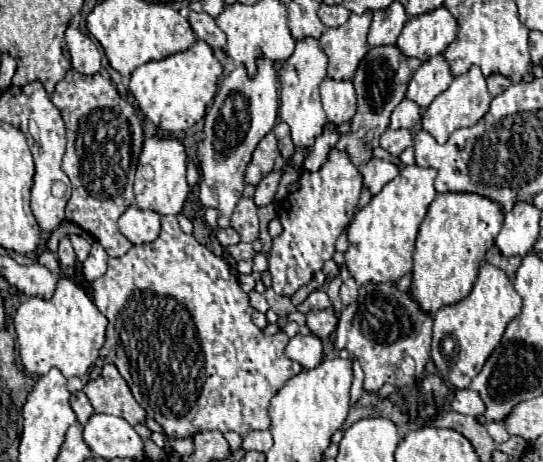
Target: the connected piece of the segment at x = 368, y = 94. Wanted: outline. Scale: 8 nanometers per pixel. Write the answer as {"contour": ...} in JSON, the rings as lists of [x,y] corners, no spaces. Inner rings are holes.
{"contour":[[[379,46],[371,48],[365,58],[361,60],[353,84],[357,92],[357,112],[351,120],[351,128],[345,136],[339,138],[335,150],[345,152],[355,166],[363,166],[373,158],[373,148],[379,146],[379,136],[387,130],[389,126],[389,116],[393,108],[405,98],[407,84],[403,86],[401,78],[397,76],[397,70],[401,66],[401,52],[397,46]]]}

